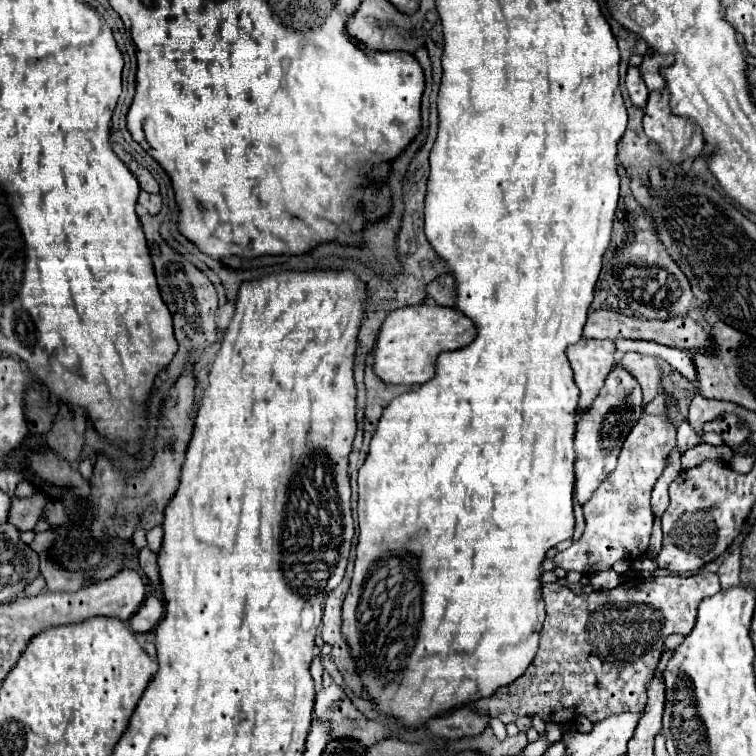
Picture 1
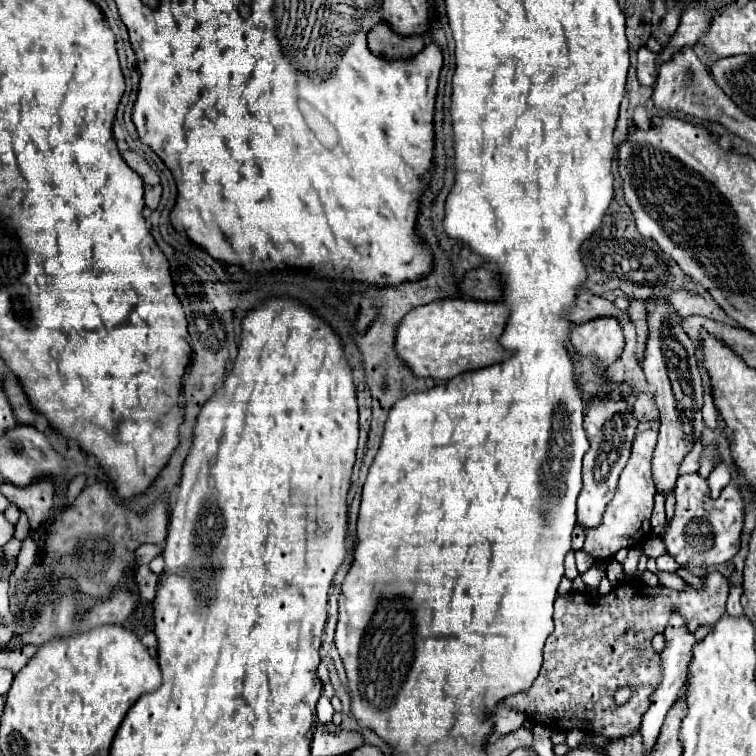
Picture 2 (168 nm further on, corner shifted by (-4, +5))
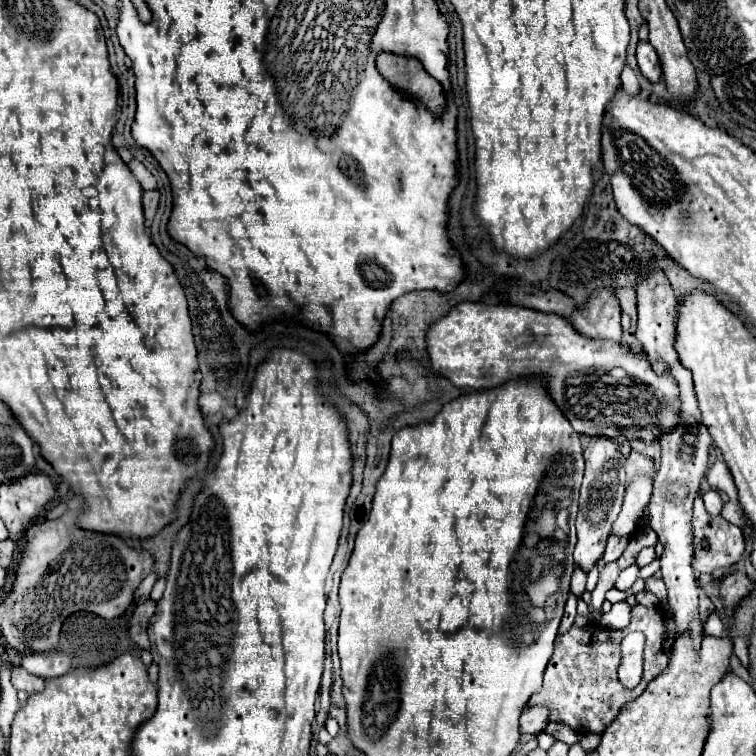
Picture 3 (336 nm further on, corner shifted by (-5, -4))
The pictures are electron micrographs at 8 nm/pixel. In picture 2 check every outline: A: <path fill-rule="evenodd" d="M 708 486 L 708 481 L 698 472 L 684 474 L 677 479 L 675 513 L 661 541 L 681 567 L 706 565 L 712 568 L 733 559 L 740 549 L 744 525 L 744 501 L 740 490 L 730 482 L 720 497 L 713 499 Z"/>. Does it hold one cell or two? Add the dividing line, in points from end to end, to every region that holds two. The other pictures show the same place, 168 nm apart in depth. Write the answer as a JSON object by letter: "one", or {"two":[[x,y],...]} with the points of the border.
{"A":"one"}

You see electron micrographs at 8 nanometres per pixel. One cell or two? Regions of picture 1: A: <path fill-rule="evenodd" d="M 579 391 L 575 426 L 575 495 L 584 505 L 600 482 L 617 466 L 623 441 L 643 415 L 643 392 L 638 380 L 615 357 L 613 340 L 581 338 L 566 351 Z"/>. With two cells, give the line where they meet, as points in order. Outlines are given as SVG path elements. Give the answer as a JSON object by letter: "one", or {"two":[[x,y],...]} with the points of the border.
{"A":{"two":[[618,362],[607,373],[591,404],[578,418]]}}

